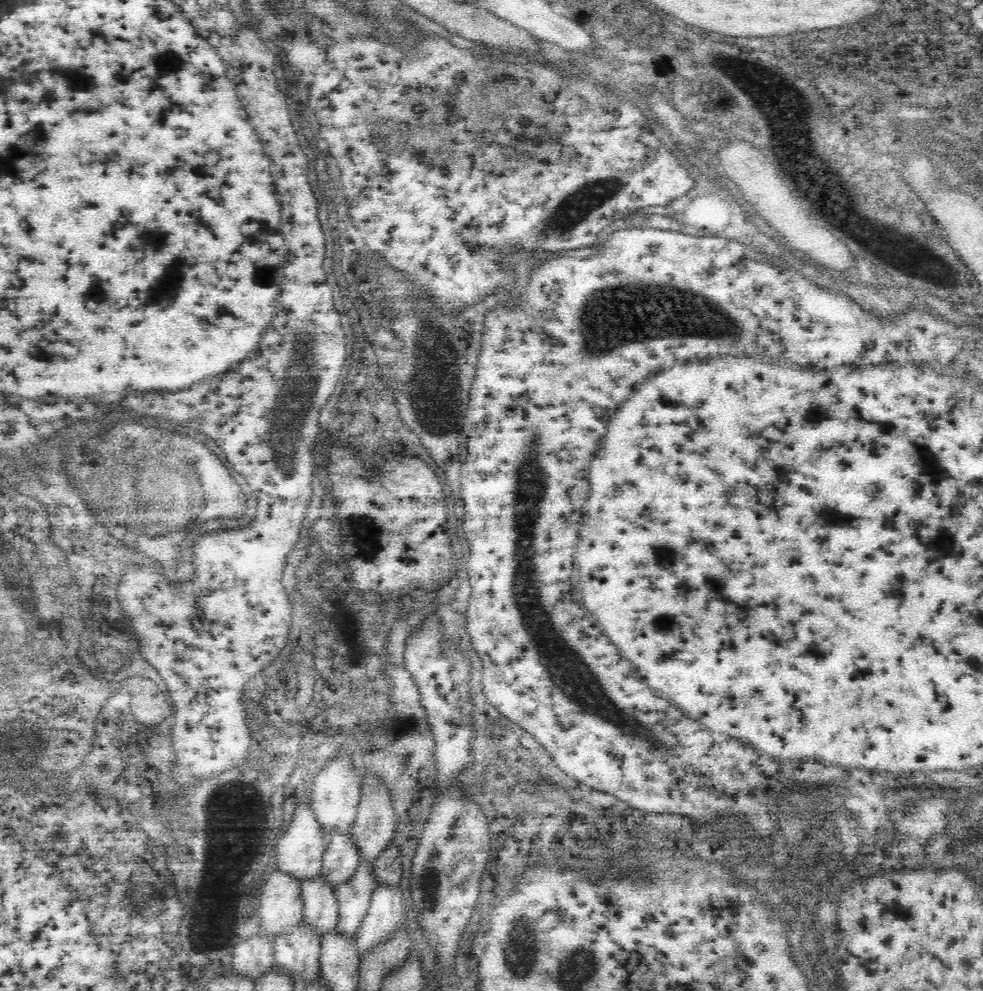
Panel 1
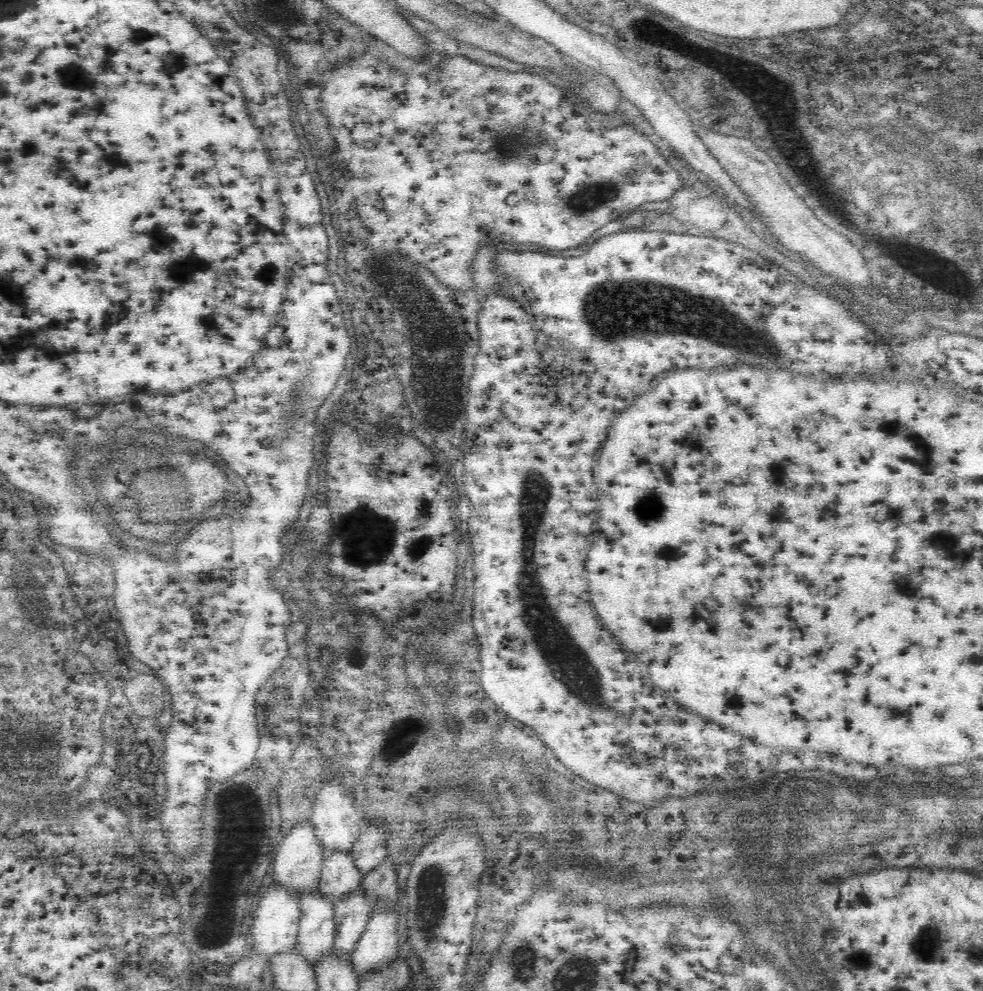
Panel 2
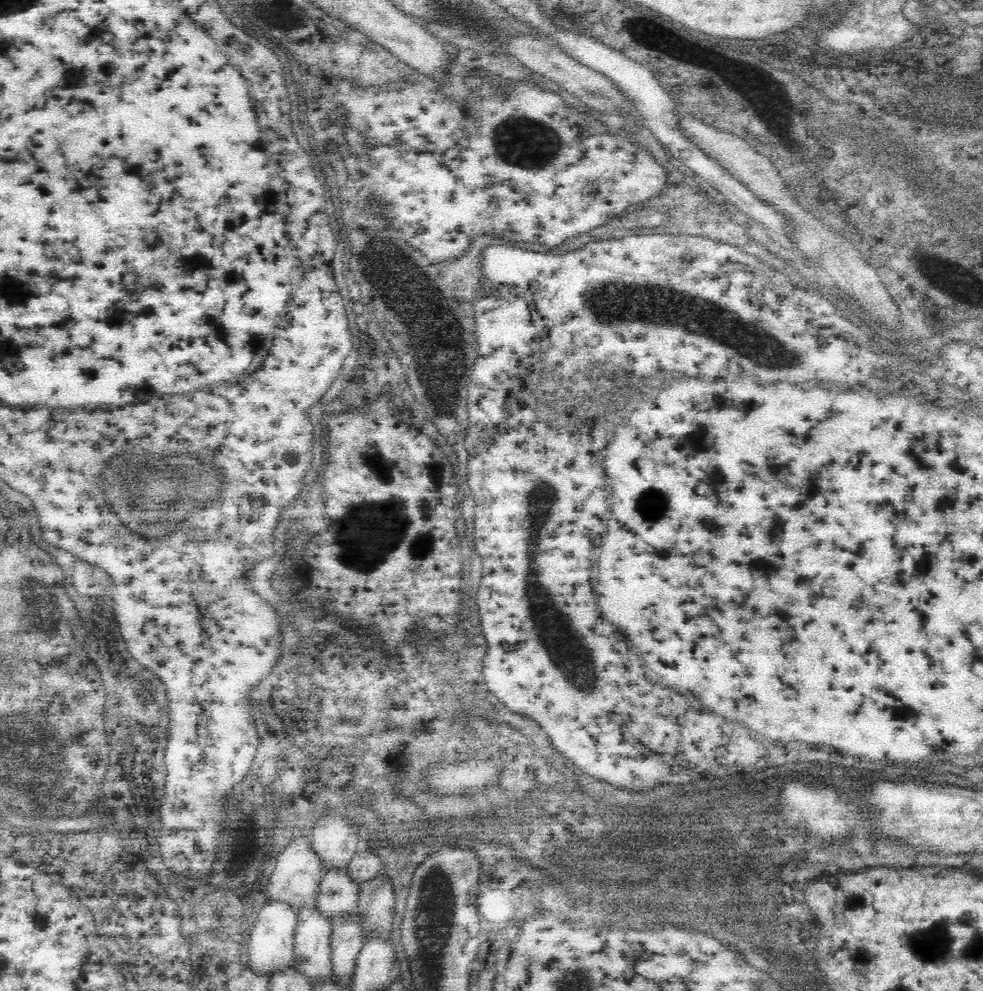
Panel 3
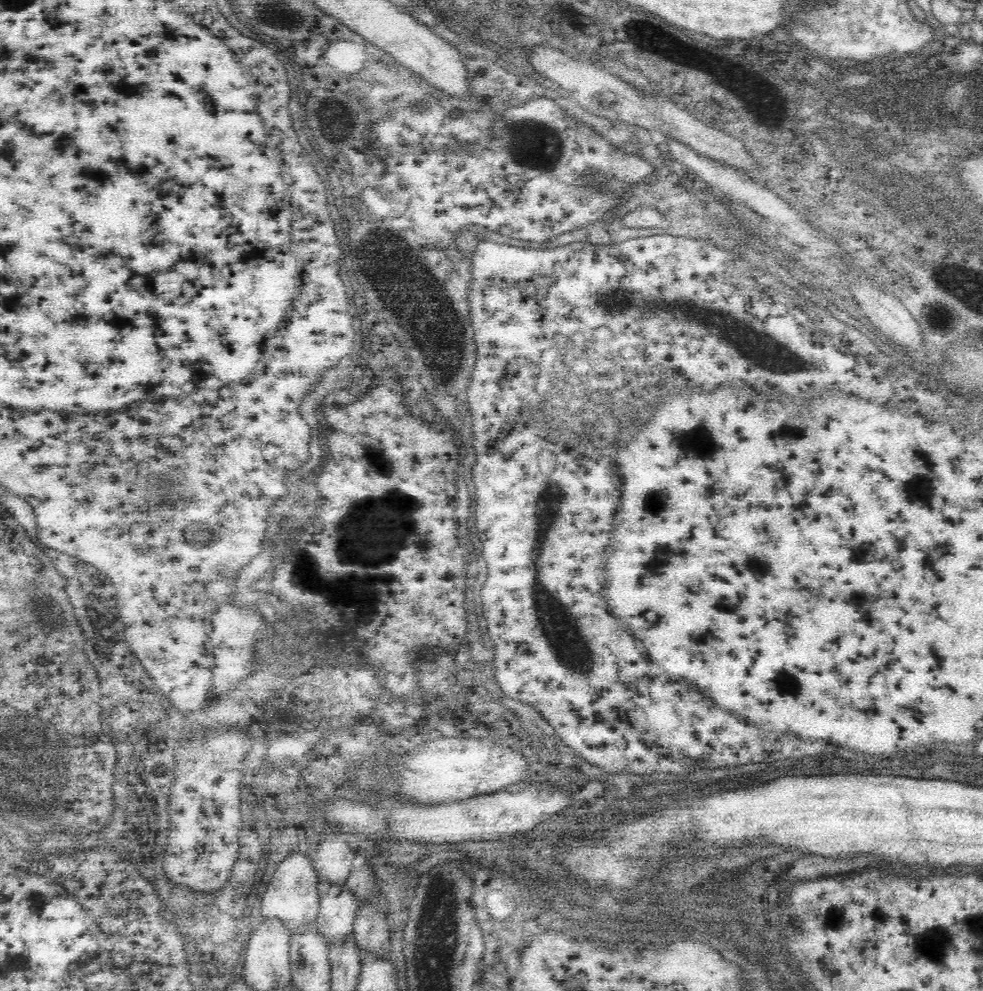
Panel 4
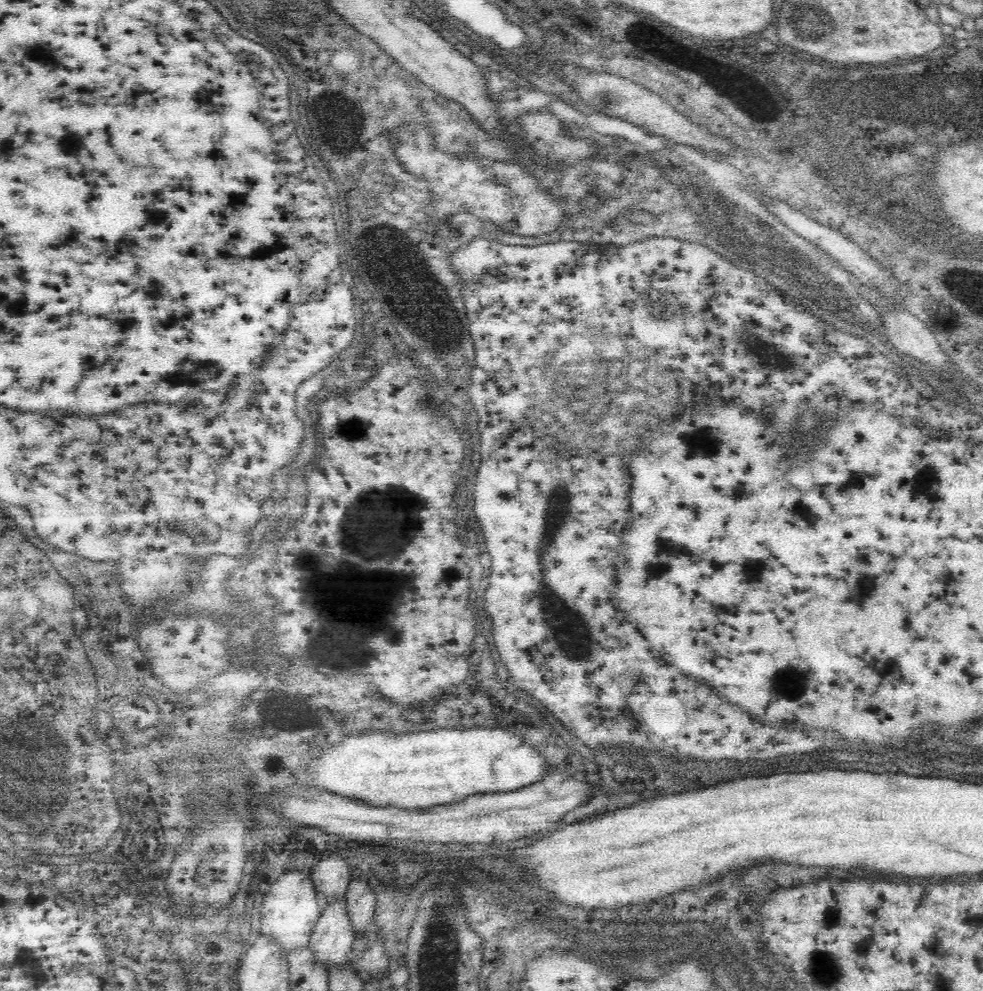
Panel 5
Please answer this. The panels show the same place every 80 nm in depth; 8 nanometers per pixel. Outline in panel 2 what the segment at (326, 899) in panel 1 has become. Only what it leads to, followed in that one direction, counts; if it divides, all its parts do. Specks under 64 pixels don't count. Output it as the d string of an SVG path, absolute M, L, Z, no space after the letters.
M320 891L304 893L299 903L301 916L295 948L315 969L333 950L334 907Z

